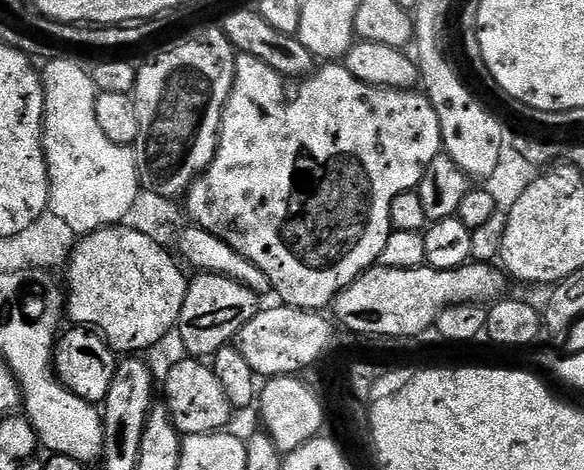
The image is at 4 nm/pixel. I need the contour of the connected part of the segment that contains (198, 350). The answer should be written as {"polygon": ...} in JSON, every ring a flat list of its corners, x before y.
{"polygon":[[198,274,195,277,186,285,176,336,182,339,191,357,210,358,221,348,227,347,237,337,238,331,259,312,260,296,253,289,236,284,227,276]]}

